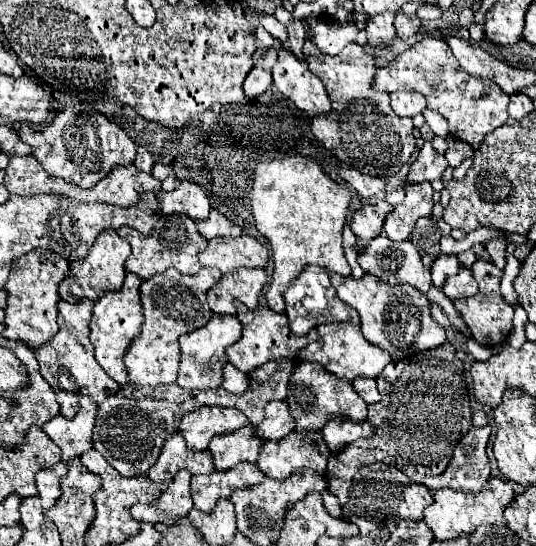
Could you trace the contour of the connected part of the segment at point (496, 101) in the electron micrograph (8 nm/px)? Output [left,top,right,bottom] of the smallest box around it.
[375,38,509,148]

